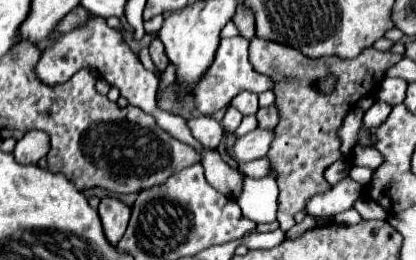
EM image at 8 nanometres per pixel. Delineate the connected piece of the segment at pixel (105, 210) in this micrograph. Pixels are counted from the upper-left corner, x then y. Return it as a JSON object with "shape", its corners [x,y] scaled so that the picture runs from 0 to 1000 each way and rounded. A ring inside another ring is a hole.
{"shape":[[[252,754],[238,785],[238,831],[243,831],[257,923],[267,938],[281,938],[291,923],[291,908],[300,900],[300,877],[310,862],[315,792],[305,792],[300,777],[291,777],[281,762]]]}

